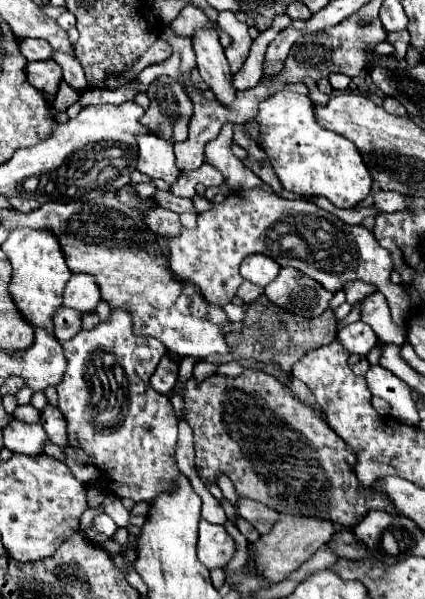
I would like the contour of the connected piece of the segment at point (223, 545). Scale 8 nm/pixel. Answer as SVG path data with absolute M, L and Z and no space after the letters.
M205 519L199 523L199 543L197 557L205 567L223 569L235 555L235 541L227 535L223 525L213 525Z

